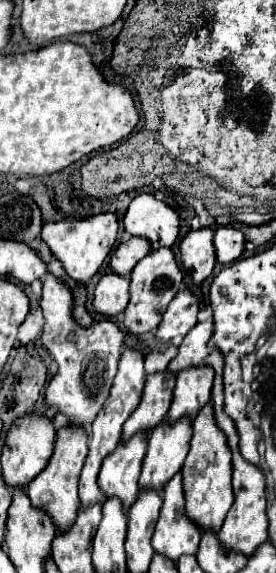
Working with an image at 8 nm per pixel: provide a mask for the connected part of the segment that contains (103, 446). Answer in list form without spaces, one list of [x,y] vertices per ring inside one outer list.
[[[127,348],[121,354],[119,360],[119,372],[117,378],[111,386],[111,394],[105,400],[105,406],[101,408],[101,414],[97,414],[95,422],[91,424],[91,438],[89,438],[89,454],[81,472],[81,480],[79,480],[79,500],[81,500],[81,508],[89,508],[97,502],[105,504],[105,496],[101,494],[101,490],[97,488],[97,474],[101,468],[101,462],[117,448],[119,444],[119,436],[121,436],[121,428],[125,424],[125,420],[131,416],[131,412],[139,406],[139,398],[145,386],[145,370],[143,370],[143,356],[131,348]]]

